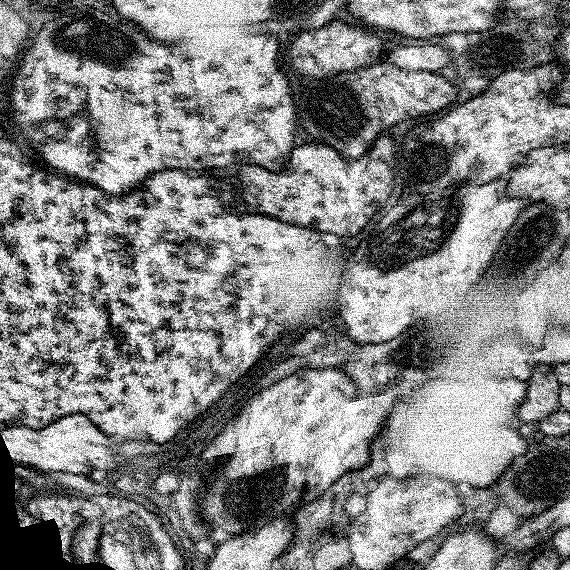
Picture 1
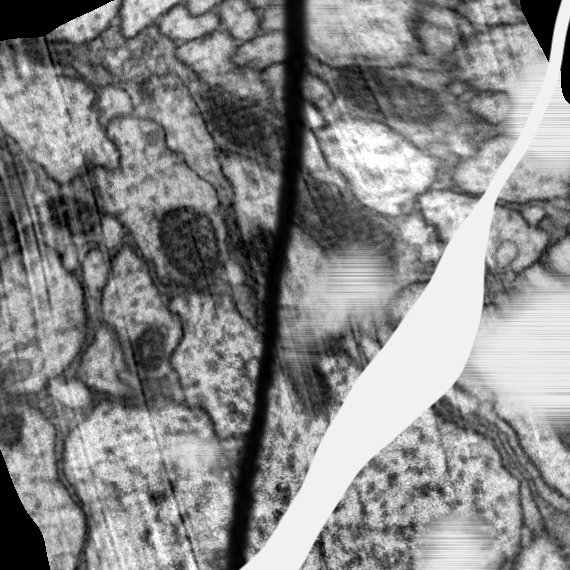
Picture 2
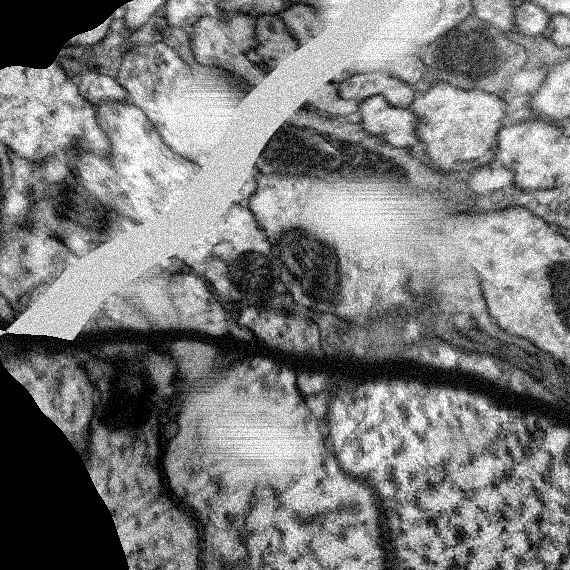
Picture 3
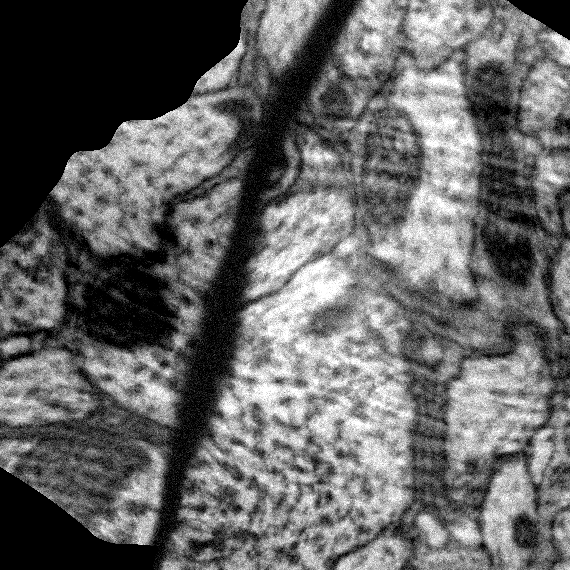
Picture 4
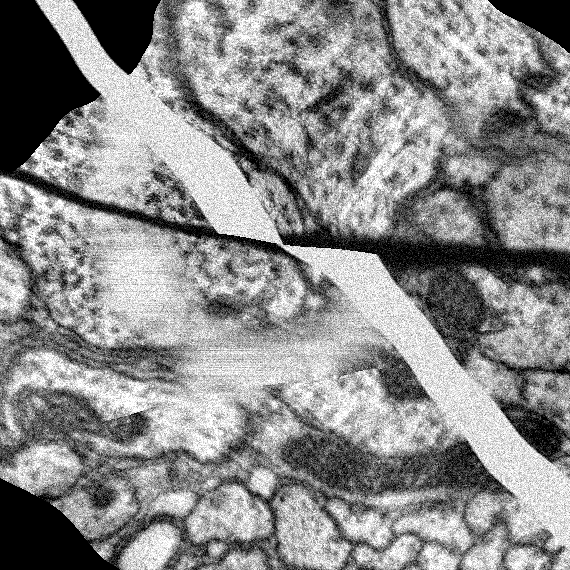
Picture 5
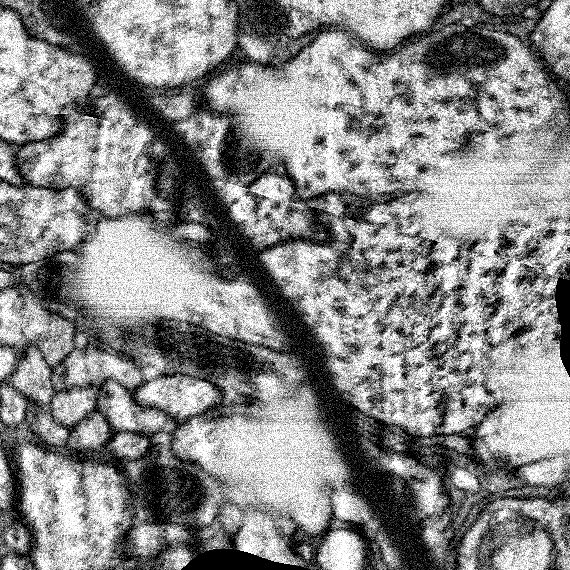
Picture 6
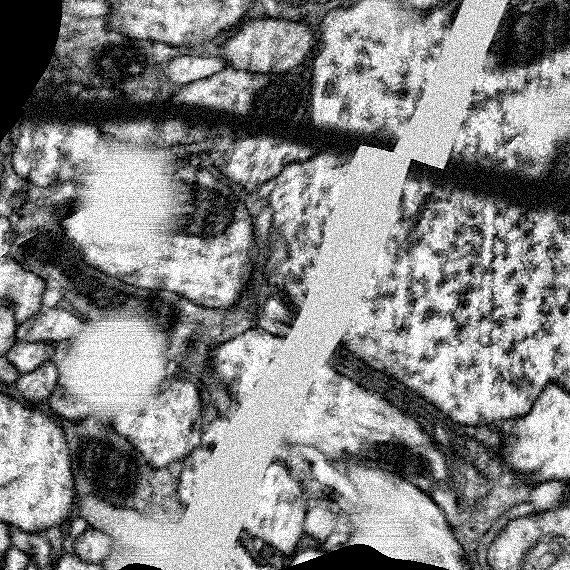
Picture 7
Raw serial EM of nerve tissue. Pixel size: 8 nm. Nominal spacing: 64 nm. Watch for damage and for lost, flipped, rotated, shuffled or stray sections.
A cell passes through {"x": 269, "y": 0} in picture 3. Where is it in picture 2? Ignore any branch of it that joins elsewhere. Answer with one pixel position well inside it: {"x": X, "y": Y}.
{"x": 272, "y": 47}

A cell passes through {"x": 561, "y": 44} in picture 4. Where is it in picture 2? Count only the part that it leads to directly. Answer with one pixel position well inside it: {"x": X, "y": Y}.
{"x": 178, "y": 21}

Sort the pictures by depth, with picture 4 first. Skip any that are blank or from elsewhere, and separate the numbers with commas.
4, 7, 1, 6, 3, 5, 2

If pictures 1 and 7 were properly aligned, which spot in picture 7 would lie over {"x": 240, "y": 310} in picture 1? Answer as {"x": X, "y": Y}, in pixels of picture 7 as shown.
{"x": 390, "y": 298}

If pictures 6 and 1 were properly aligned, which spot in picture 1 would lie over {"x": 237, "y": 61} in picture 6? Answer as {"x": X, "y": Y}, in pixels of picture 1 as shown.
{"x": 331, "y": 27}

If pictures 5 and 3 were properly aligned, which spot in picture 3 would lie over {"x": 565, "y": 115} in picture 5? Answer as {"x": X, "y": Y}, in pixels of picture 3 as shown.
{"x": 68, "y": 403}

